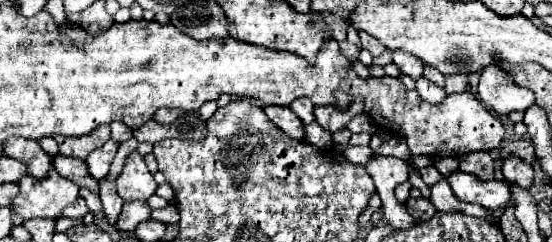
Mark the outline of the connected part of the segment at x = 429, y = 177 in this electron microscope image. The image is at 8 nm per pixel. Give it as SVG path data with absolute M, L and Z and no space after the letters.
M430 165L430 167L426 167L426 169L420 169L418 175L422 177L422 181L424 181L428 187L432 187L438 179L442 179L442 175L438 173L438 169L436 169L434 165Z

